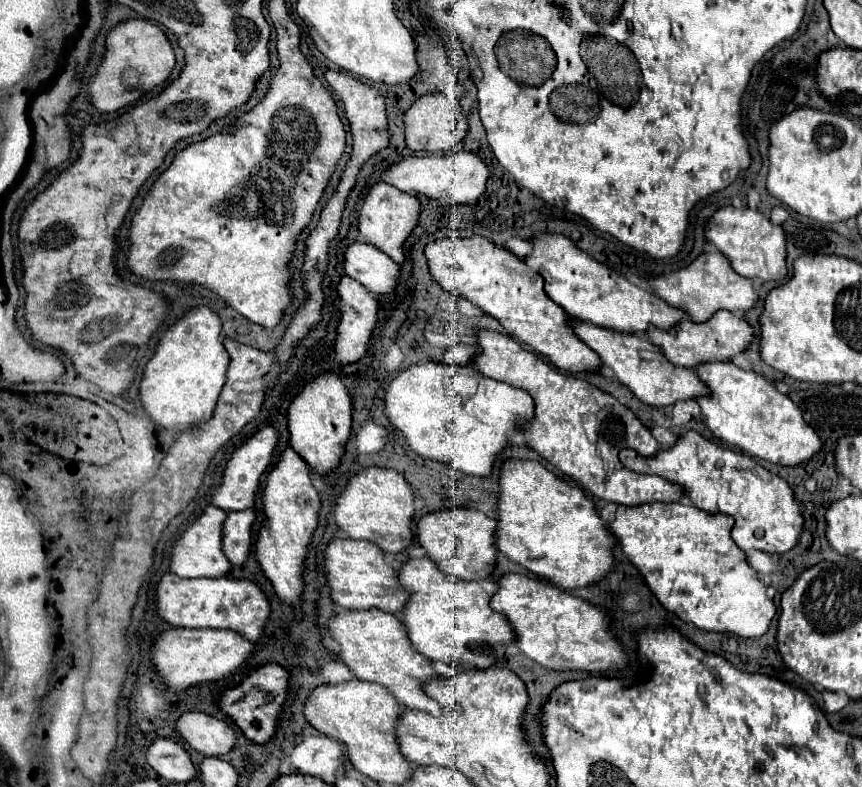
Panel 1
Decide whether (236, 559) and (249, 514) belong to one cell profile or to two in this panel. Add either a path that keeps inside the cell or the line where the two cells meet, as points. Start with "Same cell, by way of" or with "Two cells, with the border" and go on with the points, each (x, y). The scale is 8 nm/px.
Same cell, by way of (245, 537)

